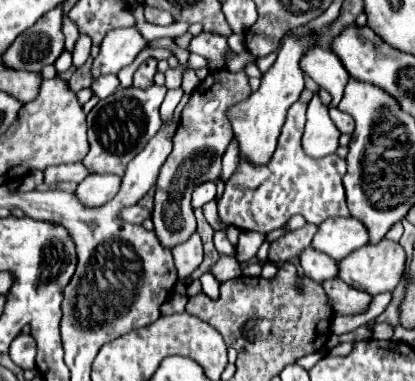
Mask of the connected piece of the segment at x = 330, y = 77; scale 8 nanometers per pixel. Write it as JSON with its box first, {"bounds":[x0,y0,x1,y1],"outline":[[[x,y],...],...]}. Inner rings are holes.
{"bounds":[302,48,349,108],"outline":[[[312,48],[304,58],[302,66],[306,74],[314,80],[320,88],[327,90],[332,96],[332,102],[328,108],[337,107],[342,99],[344,88],[349,80],[344,64],[338,62],[340,58],[334,52],[326,52],[322,48]],[[342,68],[342,72],[334,72]]]}

